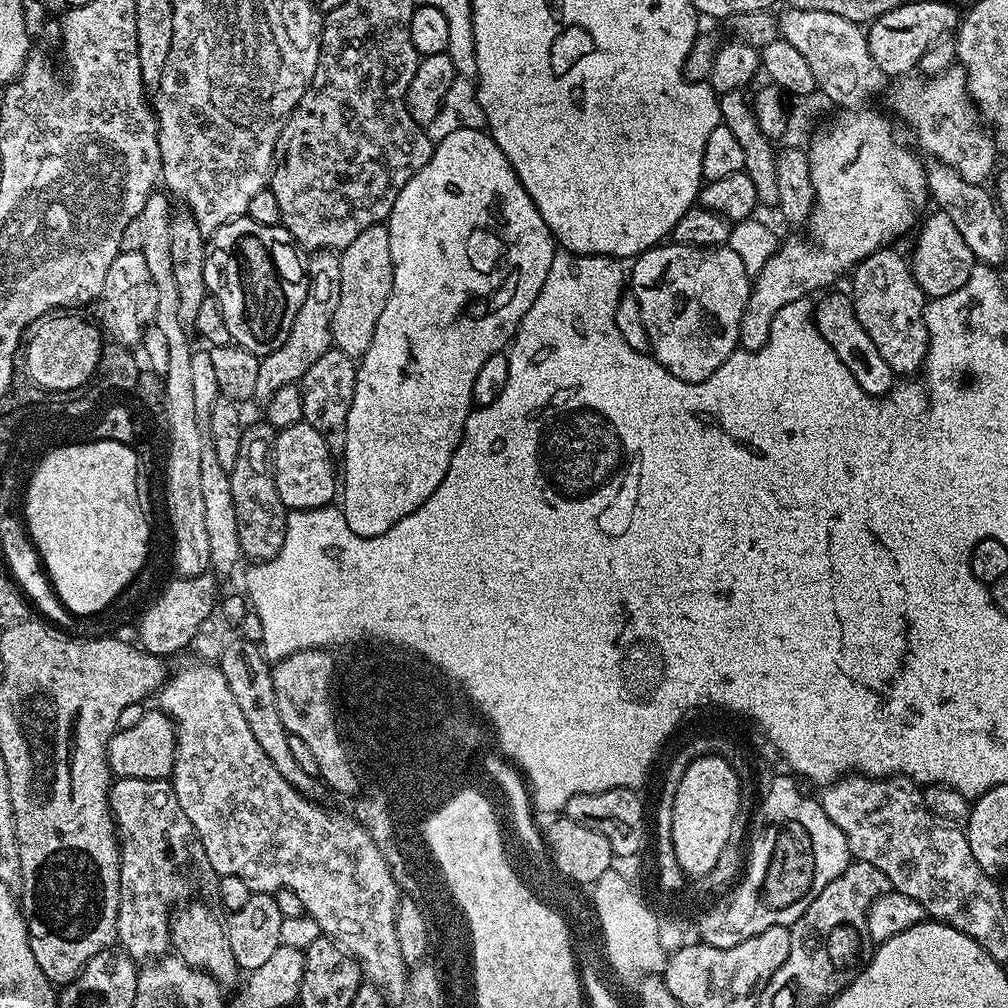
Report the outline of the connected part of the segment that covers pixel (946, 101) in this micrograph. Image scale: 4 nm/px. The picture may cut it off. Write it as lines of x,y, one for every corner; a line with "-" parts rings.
953,66
929,80
916,75
901,76
893,83
896,84
892,88
893,110
906,123
912,124
917,142
932,155
933,161
950,166
966,178
966,182
984,184
987,176
993,175
998,149
991,131
978,119
976,106
968,95
968,77
964,69

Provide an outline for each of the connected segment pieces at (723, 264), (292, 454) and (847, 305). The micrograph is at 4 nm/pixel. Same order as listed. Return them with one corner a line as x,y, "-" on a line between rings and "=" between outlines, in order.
661,242
656,247
640,253
639,256
635,257
633,264
636,265
630,268
630,294
634,298
638,298
638,310
642,310
642,322
646,326
646,334
650,338
651,355
667,372
674,374
674,378
678,378
682,382
697,384
703,380
708,380
710,374
714,374
714,370
718,370
718,366
722,366
722,362
726,362
726,358
730,358
730,354
737,351
740,342
740,319
744,313
744,307
748,301
750,291
750,274
746,270
742,258
733,248
727,246
695,248
685,244
=
301,422
279,429
272,444
272,469
284,507
293,512
329,507
338,496
338,464
332,460
334,453
314,426
=
828,290
819,297
820,301
814,304
814,319
818,334
830,342
830,350
838,354
838,358
854,374
858,386
866,390
866,394
877,398
883,398
892,391
894,387
894,374
890,366
886,366
886,361
882,354
878,354
878,346
870,342
870,334
862,330
862,322
858,322
858,314
854,314
852,297
847,291
836,292
837,290

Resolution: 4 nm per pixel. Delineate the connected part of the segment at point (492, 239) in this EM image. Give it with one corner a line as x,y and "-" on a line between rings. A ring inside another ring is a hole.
479,128
454,130
454,134
446,134
446,138
435,141
432,157
406,186
402,186
402,194
394,202
394,210
388,215
386,227
390,234
390,258
394,266
394,286
390,290
390,298
386,302
386,310
382,310
382,318
378,318
378,326
374,329
374,342
370,342
370,350
359,361
356,370
354,398
350,402
350,414
346,418
346,446
342,453
342,511
346,518
346,526
354,530
362,538
374,538
378,534
390,530
390,526
402,522
406,514
414,514
434,490
446,478
446,470
450,470
450,458
454,458
454,450
458,450
458,442
464,433
464,423
474,405
472,403
472,387
474,377
482,362
495,352
504,352
511,345
526,310
534,306
534,298
542,290
542,282
546,282
546,274
550,274
550,262
554,262
558,245
552,239
552,231
542,222
542,214
538,214
538,206
526,194
518,174
510,166
506,154
498,150
487,131

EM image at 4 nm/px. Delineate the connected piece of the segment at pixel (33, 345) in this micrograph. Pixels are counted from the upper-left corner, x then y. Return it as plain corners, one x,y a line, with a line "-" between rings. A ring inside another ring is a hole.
50,320
38,322
36,334
26,344
27,369
32,381
45,388
49,394
72,392
80,388
96,375
96,367
101,357
102,332
100,328
84,325
81,320

